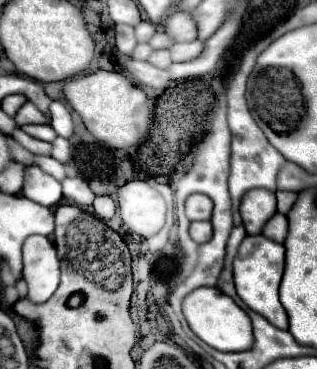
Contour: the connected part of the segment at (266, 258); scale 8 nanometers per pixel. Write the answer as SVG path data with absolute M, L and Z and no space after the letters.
M245 236L239 252L233 260L233 274L235 274L235 288L239 298L257 314L267 318L273 326L279 326L281 330L287 328L287 314L285 308L279 302L279 284L283 276L285 266L285 248L283 244L271 242L267 238L259 236Z

